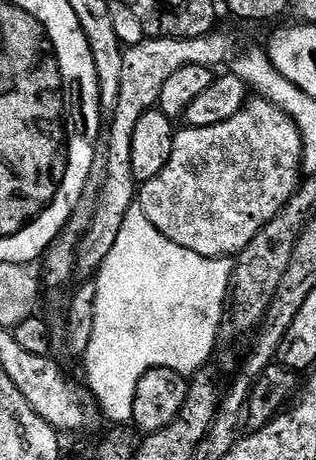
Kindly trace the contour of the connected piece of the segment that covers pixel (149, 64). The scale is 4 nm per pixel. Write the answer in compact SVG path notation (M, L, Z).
M192 34L190 37L181 39L145 38L143 43L128 46L124 50L119 105L114 112L115 120L111 123L107 141L107 179L101 199L97 201L91 226L83 236L83 242L79 244L77 252L77 265L82 272L84 270L91 275L98 270L113 249L129 209L135 205L137 184L132 169L132 141L133 129L137 129L137 121L141 121L143 114L158 104L161 88L165 86L165 81L169 81L169 77L173 77L173 73L177 73L177 69L185 69L185 65L205 65L212 69L219 69L223 62L223 66L228 62L227 39L219 34Z

